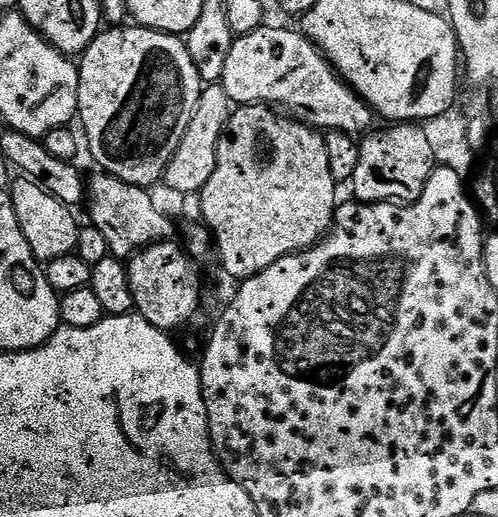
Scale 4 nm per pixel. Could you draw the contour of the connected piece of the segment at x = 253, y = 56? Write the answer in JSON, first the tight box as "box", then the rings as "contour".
{"box":[221,26,372,134],"contour":[[[264,26],[253,30],[253,34],[238,37],[229,50],[221,83],[232,105],[274,106],[293,114],[300,124],[308,124],[324,133],[363,134],[372,127],[371,107],[351,91],[319,47],[299,30],[290,32],[287,28]]]}

